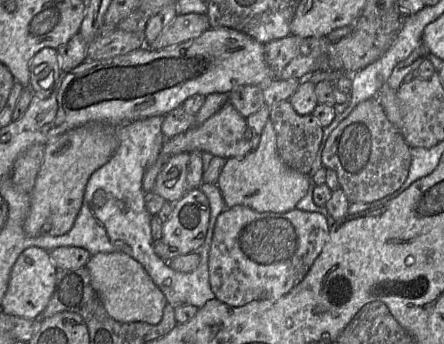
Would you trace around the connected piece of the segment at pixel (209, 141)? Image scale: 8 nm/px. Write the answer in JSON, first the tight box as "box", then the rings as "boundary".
{"box":[161,103,251,159],"boundary":[[[227,103],[201,125],[193,126],[181,134],[165,139],[161,153],[162,156],[169,158],[182,152],[199,151],[228,159],[248,154],[251,151],[249,143],[250,134],[246,119],[231,104]]]}

